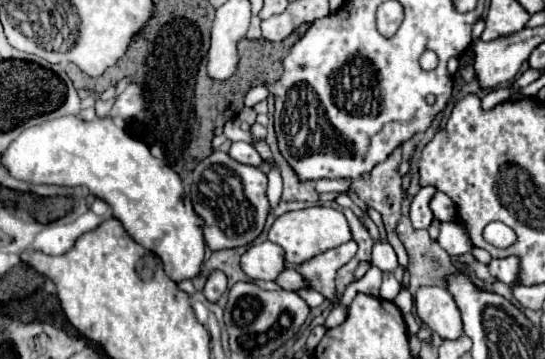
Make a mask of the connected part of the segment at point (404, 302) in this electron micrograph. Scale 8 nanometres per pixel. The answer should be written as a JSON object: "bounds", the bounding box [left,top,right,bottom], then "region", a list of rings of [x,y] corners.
{"bounds":[393,287,414,314],"region":[[[401,287],[399,294],[393,302],[403,314],[407,314],[410,313],[413,308],[414,298],[412,298],[408,288]]]}

